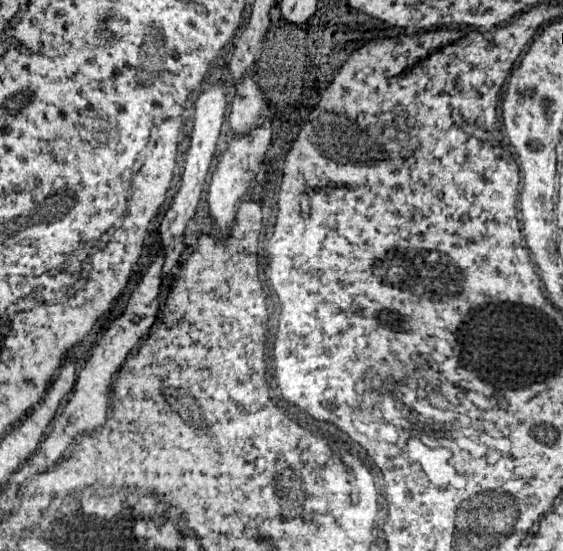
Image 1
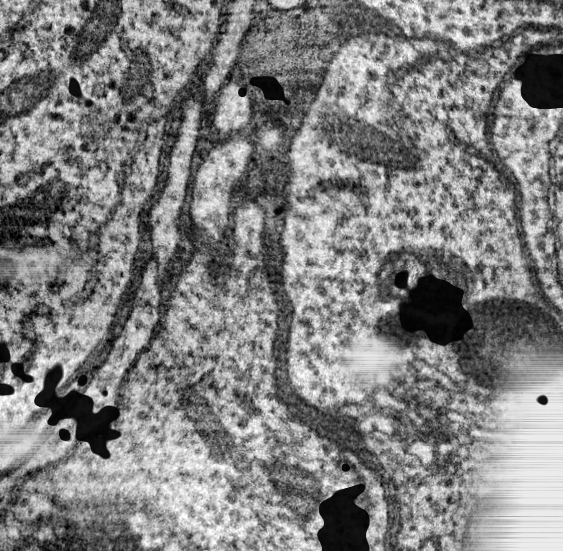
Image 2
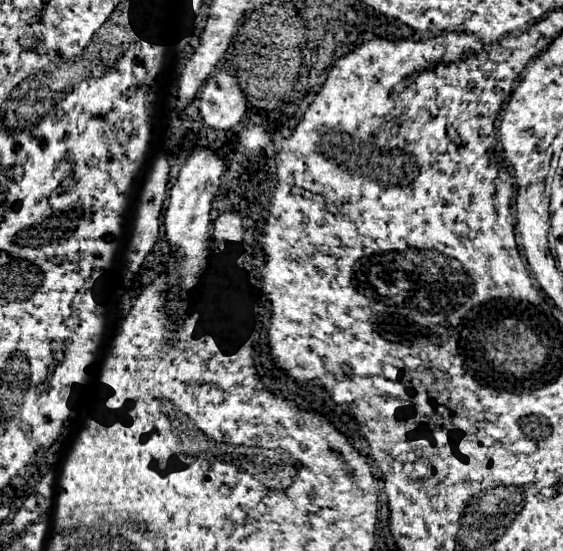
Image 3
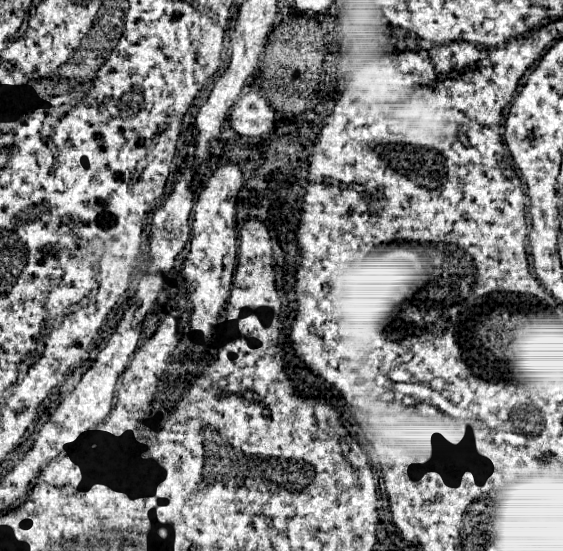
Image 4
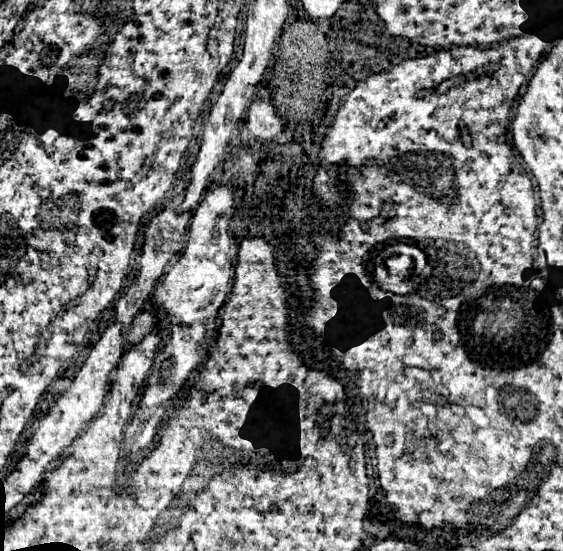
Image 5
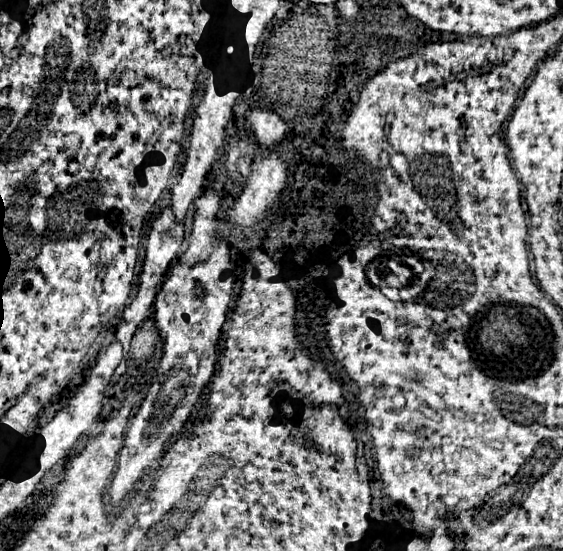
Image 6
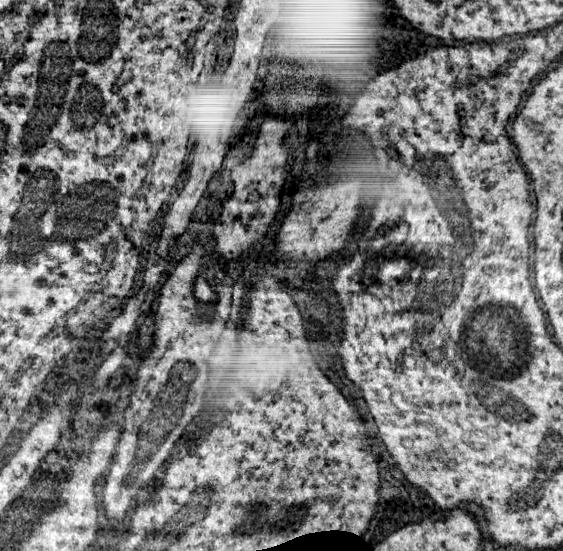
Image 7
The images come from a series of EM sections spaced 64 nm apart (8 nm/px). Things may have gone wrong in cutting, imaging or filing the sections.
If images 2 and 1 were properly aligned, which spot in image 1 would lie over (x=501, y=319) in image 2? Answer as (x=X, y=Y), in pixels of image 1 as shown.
(x=505, y=320)

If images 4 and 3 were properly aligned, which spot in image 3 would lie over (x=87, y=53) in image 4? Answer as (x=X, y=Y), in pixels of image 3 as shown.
(x=110, y=42)

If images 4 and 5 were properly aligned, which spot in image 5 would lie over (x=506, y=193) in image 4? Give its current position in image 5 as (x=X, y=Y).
(x=516, y=192)

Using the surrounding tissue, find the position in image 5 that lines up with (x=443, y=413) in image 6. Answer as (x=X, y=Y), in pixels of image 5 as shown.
(x=442, y=404)

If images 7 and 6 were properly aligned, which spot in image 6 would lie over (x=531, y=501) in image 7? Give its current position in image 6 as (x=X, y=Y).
(x=516, y=497)

